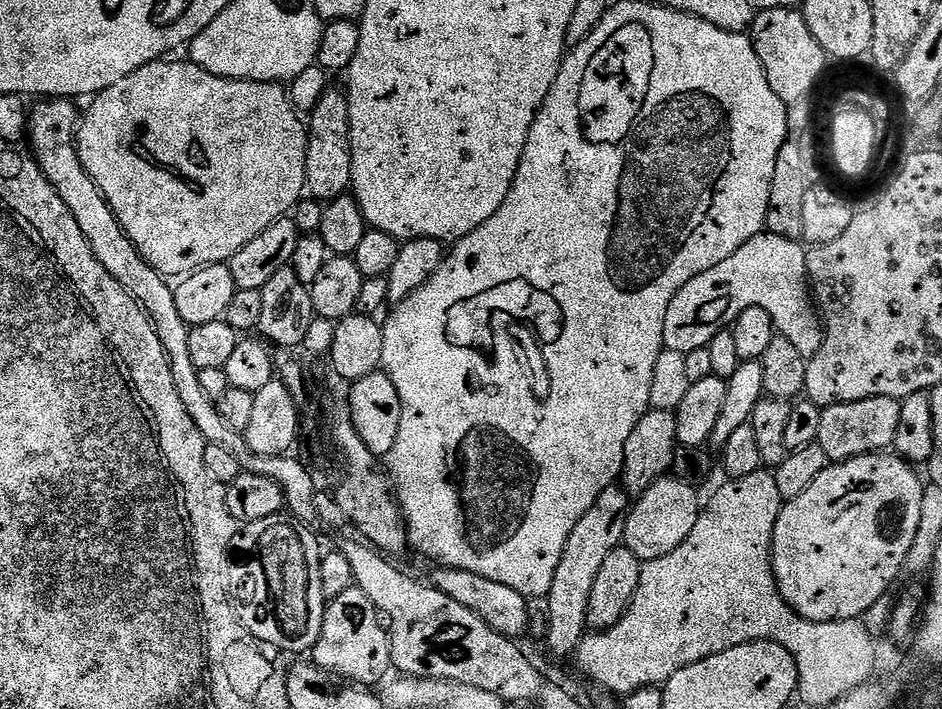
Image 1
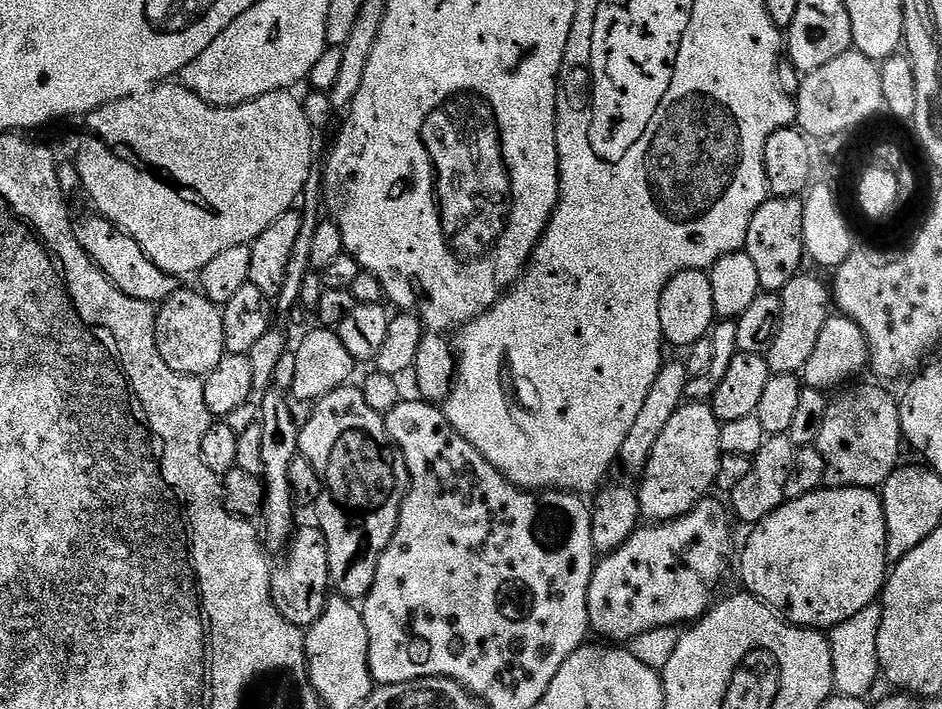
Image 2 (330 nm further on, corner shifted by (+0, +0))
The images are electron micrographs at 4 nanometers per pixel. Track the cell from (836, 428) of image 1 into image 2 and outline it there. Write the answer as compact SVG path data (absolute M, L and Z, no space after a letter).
M860 384L828 405L822 434L818 434L814 445L822 454L822 462L826 462L827 487L876 490L901 463L900 406L895 395L892 397L886 389L879 388L884 386L876 384Z

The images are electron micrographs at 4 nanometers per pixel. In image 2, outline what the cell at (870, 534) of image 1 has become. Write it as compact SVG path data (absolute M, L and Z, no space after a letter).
M823 487L820 488L817 492L811 492L810 494L806 494L802 498L798 498L797 500L785 500L784 505L779 508L778 510L774 510L774 514L770 514L766 519L764 519L762 522L758 522L757 524L751 525L750 531L752 532L748 536L748 541L744 544L744 549L739 549L738 552L738 560L740 556L740 580L745 589L751 595L756 596L758 599L760 599L763 604L768 605L769 608L772 609L773 612L781 615L784 617L785 620L788 621L790 624L797 624L799 628L815 628L817 630L831 630L836 627L838 627L842 622L846 622L850 618L854 618L854 614L858 614L862 610L866 610L868 607L870 607L872 604L877 603L881 599L882 593L884 591L884 582L888 578L888 574L890 571L890 561L888 559L887 554L887 524L886 524L886 518L884 517L884 508L883 508L883 502L881 500L881 493L879 491L873 490L871 488L830 488L830 487Z

